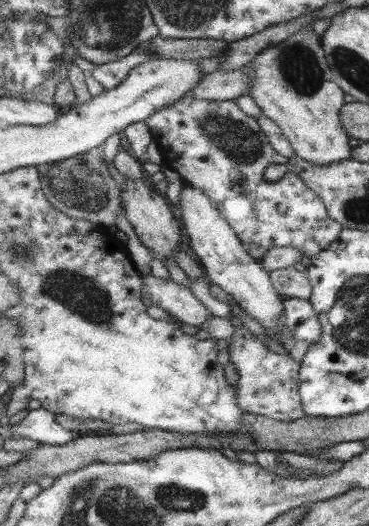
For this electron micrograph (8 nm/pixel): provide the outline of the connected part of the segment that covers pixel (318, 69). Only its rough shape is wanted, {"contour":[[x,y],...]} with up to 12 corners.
{"contour":[[305,30],[250,62],[250,96],[295,154],[352,158],[345,91]]}

